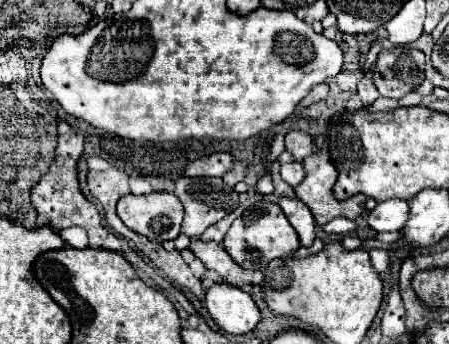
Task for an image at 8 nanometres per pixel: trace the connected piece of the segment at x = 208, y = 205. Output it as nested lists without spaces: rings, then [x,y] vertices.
[[[179,178],[175,182],[173,194],[183,202],[185,218],[183,218],[183,224],[181,224],[181,232],[187,234],[189,238],[201,236],[205,228],[219,222],[223,216],[233,212],[239,204],[237,192],[231,186],[227,186],[221,178]]]

